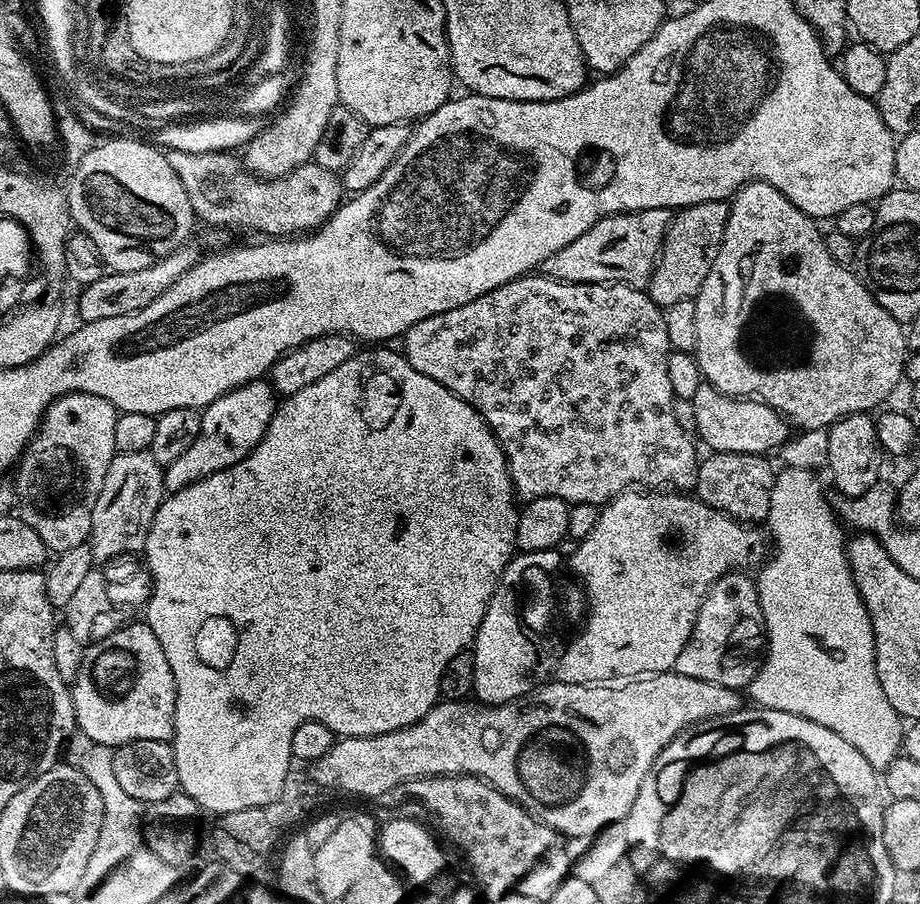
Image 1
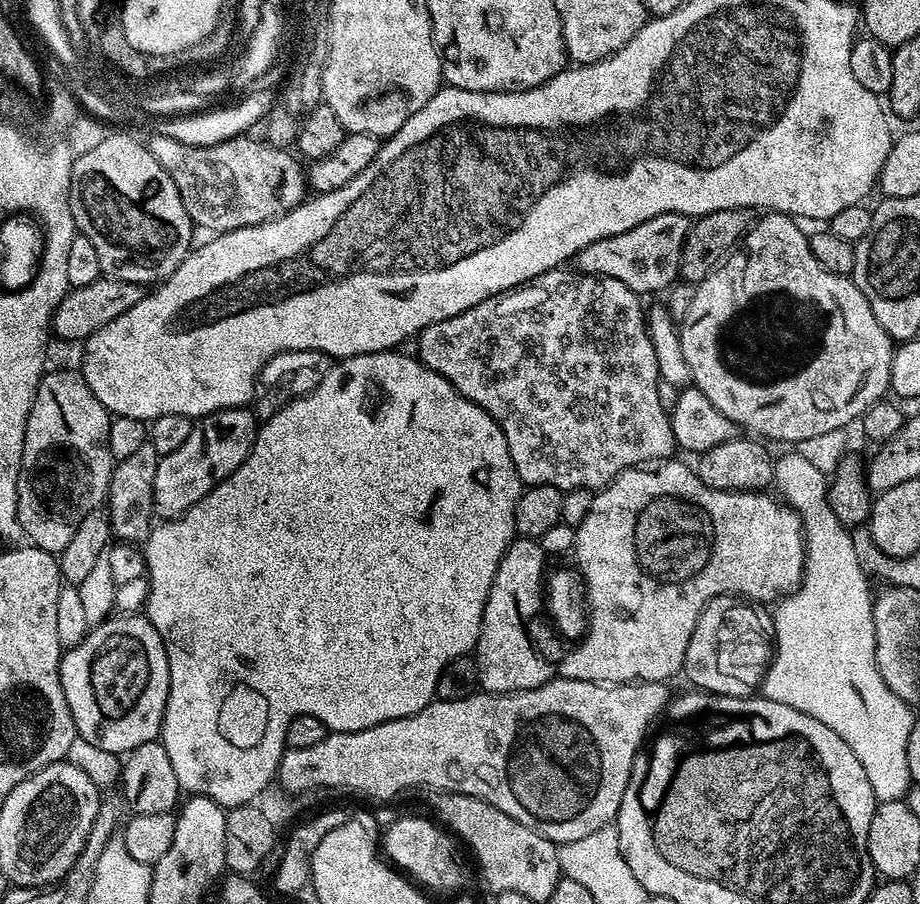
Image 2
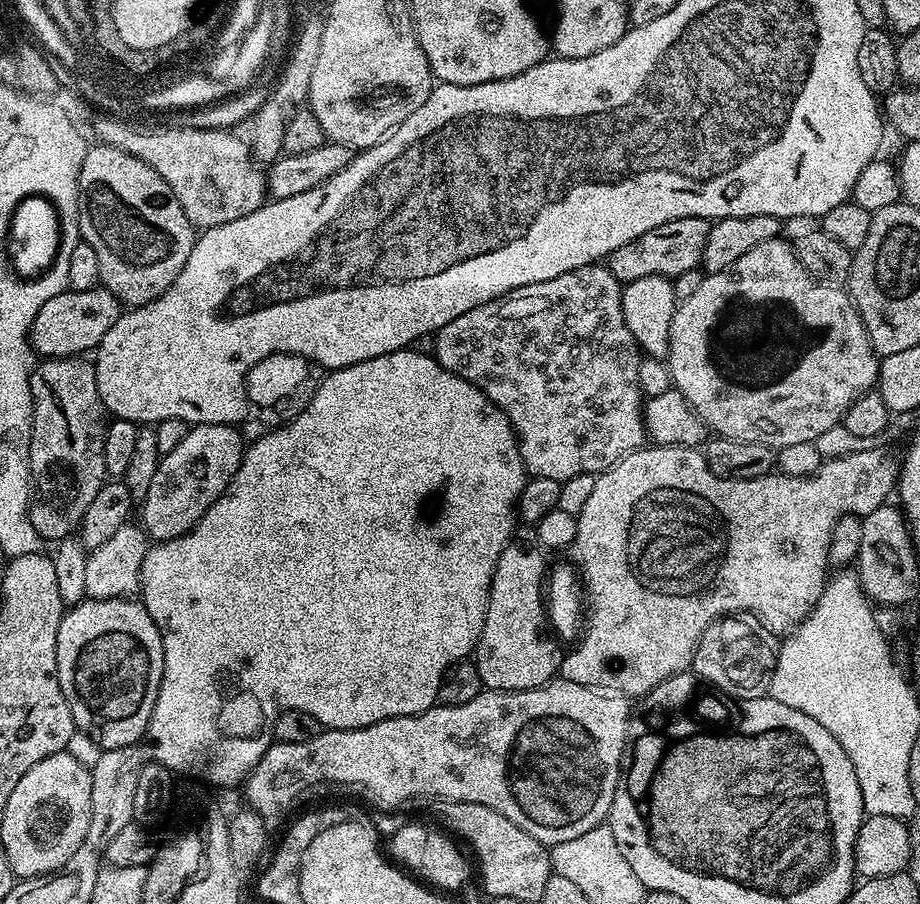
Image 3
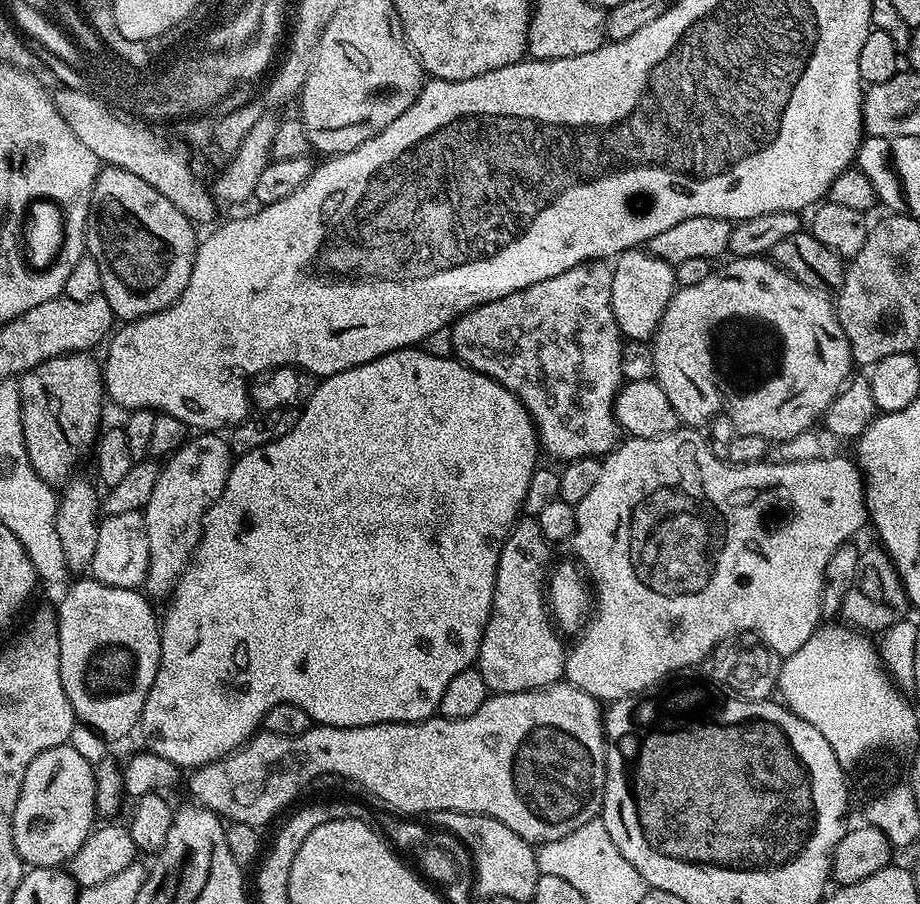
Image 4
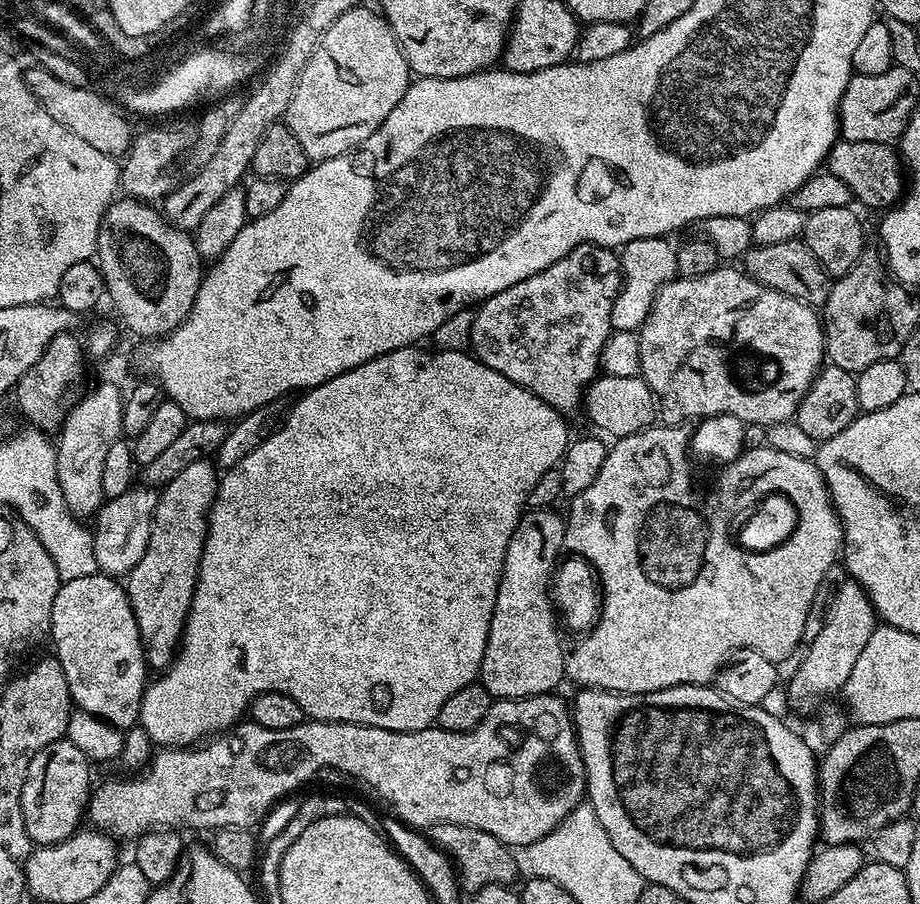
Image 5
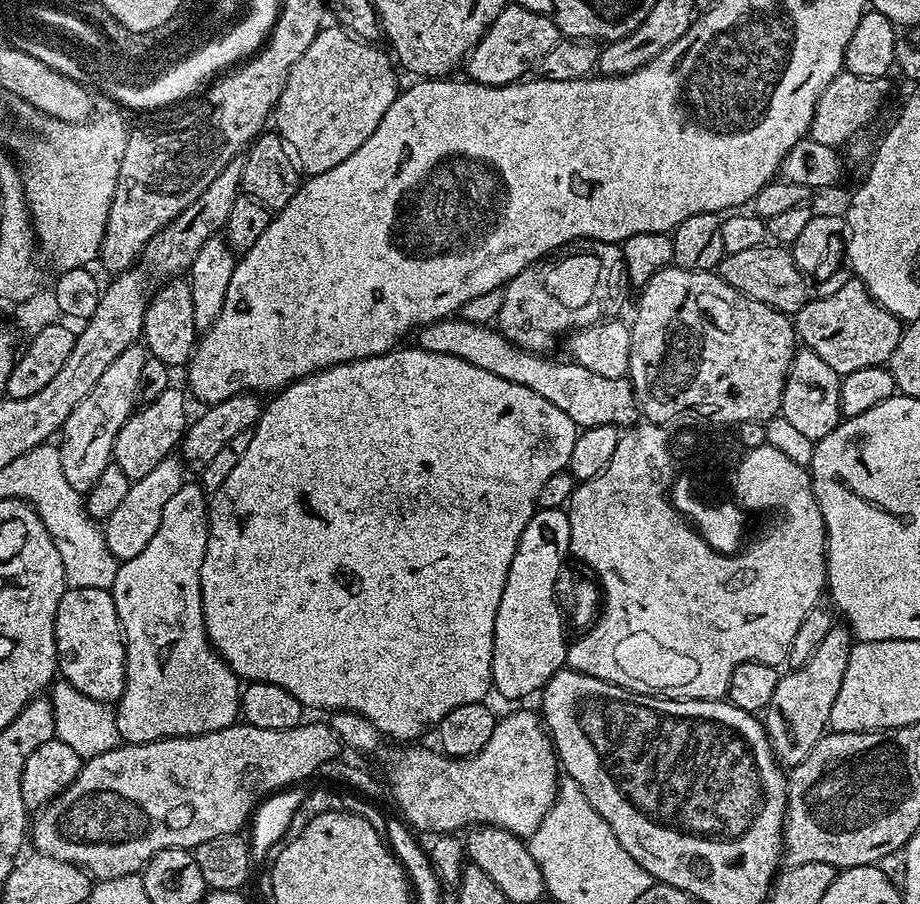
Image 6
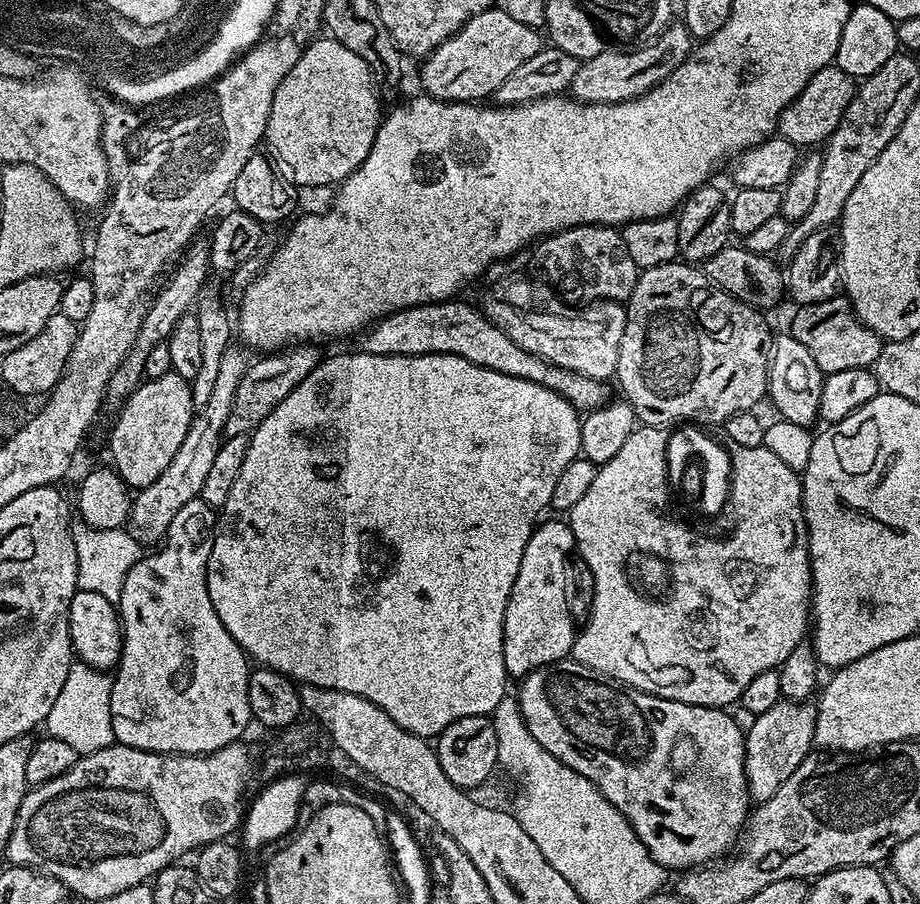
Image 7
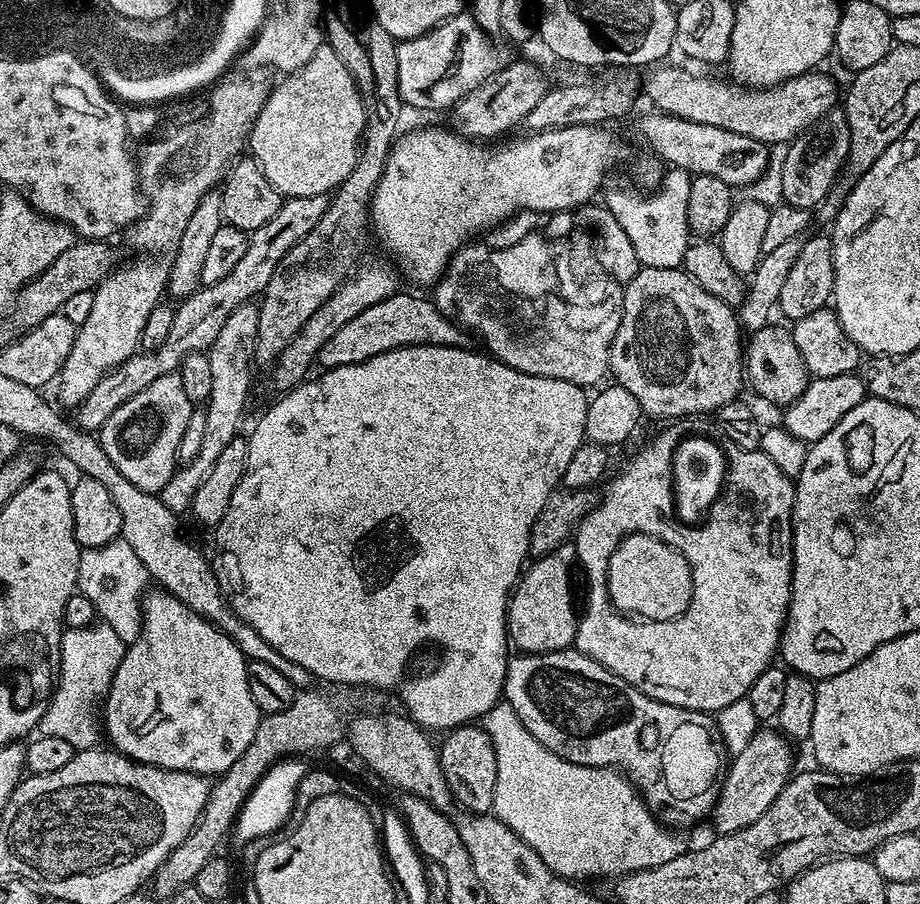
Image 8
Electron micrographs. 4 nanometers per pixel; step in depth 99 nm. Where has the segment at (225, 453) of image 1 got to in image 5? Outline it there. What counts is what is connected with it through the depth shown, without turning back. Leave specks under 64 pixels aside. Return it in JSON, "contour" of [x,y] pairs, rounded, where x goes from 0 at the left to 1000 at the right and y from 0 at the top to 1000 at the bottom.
{"contour":[[[229,508],[207,511],[184,535],[177,537],[165,574],[163,600],[154,622],[137,638],[146,684],[150,688],[157,729],[162,740],[177,741],[191,729],[200,686],[209,669],[222,597],[226,594],[226,567],[235,550],[237,519]]]}

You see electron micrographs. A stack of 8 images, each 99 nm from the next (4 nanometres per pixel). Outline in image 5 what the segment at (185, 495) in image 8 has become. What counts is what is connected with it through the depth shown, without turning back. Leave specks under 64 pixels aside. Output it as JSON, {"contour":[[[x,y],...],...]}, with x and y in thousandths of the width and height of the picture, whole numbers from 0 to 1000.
{"contour":[[[145,538],[128,551],[114,553],[103,569],[104,584],[99,585],[104,627],[112,636],[123,639],[138,638],[154,622],[165,590],[165,574],[174,554],[171,541],[165,538]]]}

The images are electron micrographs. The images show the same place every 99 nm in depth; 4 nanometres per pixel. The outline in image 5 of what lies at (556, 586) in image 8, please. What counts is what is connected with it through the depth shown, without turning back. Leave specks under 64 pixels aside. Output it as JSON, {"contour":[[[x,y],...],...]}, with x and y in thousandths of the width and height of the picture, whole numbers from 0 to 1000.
{"contour":[[[574,562],[565,572],[554,595],[554,604],[550,604],[537,679],[533,684],[533,701],[528,706],[528,723],[524,728],[520,749],[521,756],[525,757],[526,762],[539,774],[566,774],[573,770],[590,770],[604,763],[609,751],[614,751],[615,717],[609,713],[609,699],[604,696],[607,681],[598,658],[598,647],[607,627],[604,614],[613,606],[614,579],[614,572],[610,567],[608,571],[600,562]]]}

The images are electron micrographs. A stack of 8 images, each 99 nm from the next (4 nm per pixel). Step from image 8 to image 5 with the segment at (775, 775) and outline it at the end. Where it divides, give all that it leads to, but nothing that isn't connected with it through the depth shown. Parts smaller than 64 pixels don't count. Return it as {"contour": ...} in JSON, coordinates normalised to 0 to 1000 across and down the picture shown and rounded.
{"contour":[[[929,644],[914,646],[902,670],[902,679],[898,679],[898,692],[893,692],[889,706],[873,718],[874,727],[861,743],[861,753],[857,757],[858,781],[865,788],[878,788],[889,782],[899,770],[908,765],[910,769],[924,750],[924,741],[928,741],[937,718],[941,710],[946,710],[946,701],[950,701],[953,692],[952,671],[937,647]]]}

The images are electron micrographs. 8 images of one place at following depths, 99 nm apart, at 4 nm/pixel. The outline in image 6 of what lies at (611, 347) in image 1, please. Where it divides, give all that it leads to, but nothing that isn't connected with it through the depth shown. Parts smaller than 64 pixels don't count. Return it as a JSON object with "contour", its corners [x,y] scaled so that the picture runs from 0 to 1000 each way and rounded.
{"contour":[[[623,265],[603,281],[583,288],[552,311],[539,345],[538,362],[554,378],[574,389],[599,390],[609,371],[675,348],[685,315],[674,270]]]}

